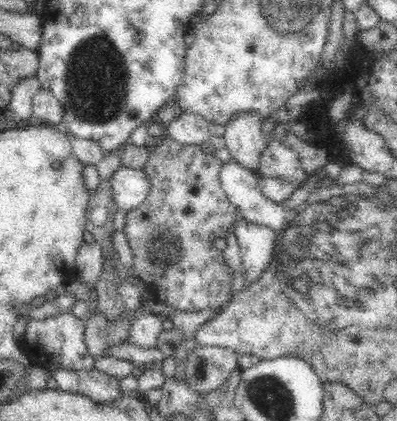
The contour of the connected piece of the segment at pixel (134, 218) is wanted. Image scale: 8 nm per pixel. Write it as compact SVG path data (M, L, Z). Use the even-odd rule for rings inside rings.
M164 136L163 140L158 141L156 148L150 148L150 161L144 166L146 175L150 177L150 194L138 208L127 212L124 234L126 235L127 242L130 245L132 253L134 253L134 271L138 271L138 278L148 284L148 288L158 296L158 301L162 301L171 307L177 308L180 311L198 312L198 310L218 310L218 308L225 307L234 296L233 276L230 275L231 271L222 253L222 247L228 234L234 232L235 224L240 220L236 213L236 207L230 204L229 198L222 190L219 181L219 168L222 162L216 159L210 152L202 151L201 146L198 145L182 145L176 140Z

